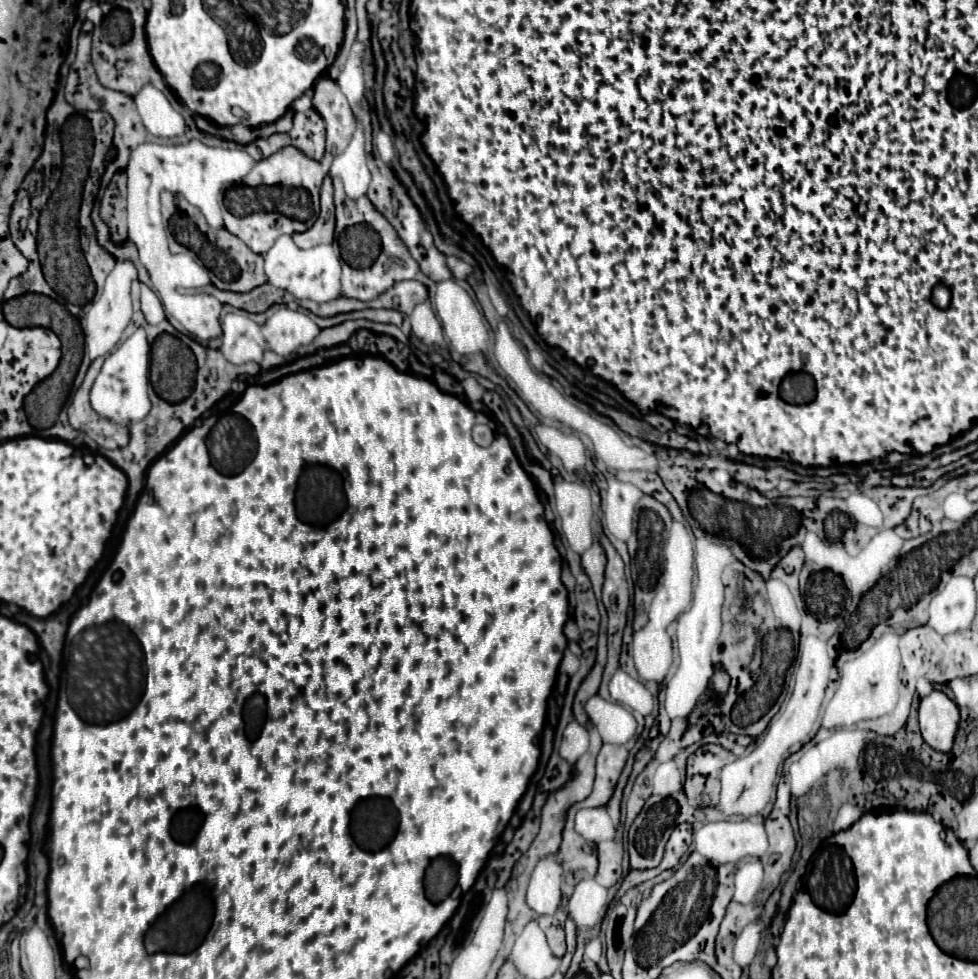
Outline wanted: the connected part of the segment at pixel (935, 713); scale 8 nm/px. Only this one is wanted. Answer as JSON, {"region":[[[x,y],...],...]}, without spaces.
{"region":[[[933,690],[929,696],[921,698],[919,704],[919,726],[923,740],[939,750],[949,752],[959,724],[957,704],[939,690]]]}

